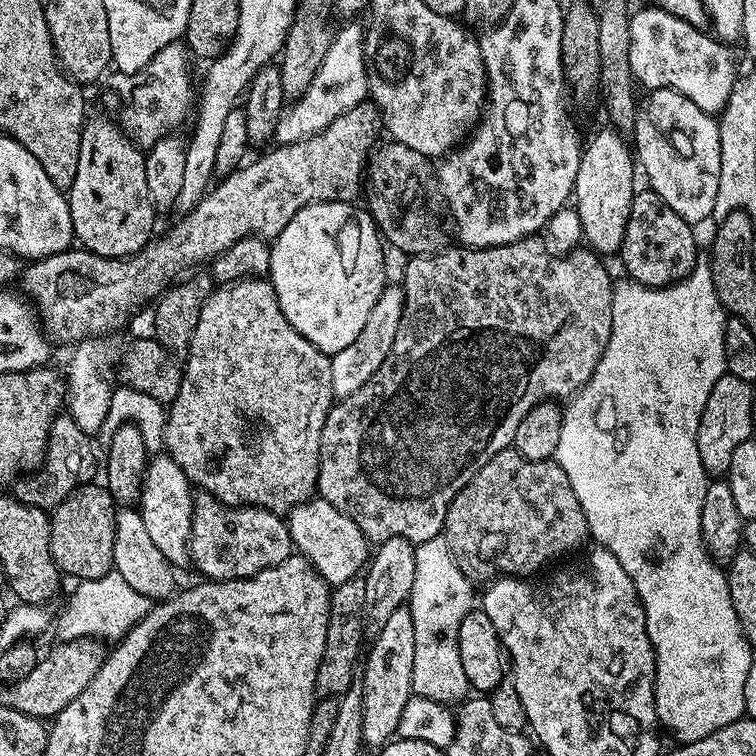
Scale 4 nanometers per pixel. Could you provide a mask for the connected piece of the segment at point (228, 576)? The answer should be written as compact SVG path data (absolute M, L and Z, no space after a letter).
M197 491L192 501L192 537L188 543L188 550L190 553L191 563L196 563L196 568L201 572L201 577L208 580L244 580L247 576L257 576L262 570L278 566L284 561L287 556L293 555L294 549L292 547L292 539L288 533L288 525L277 513L266 510L265 508L250 508L247 506L233 506L231 504L224 504L221 500L215 500L208 492Z

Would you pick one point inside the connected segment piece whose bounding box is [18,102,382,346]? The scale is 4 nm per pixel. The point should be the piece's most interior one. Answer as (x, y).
(76, 295)

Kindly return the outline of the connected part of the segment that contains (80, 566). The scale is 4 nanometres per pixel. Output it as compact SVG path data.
M93 482L74 489L51 513L50 550L65 577L76 576L77 581L93 580L113 571L117 511L107 487Z

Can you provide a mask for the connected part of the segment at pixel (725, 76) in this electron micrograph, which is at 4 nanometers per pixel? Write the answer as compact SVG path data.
M649 6L631 13L628 18L628 50L633 81L641 89L669 88L694 102L698 110L720 114L727 105L738 77L736 64L728 53L729 45L715 35Z

